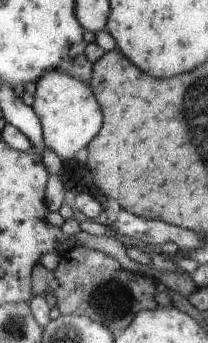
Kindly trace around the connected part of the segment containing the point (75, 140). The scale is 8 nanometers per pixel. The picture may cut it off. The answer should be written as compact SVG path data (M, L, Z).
M61 70L48 71L36 81L32 106L42 125L44 143L58 153L62 161L73 159L75 153L81 151L101 129L103 115L93 93L89 81Z

